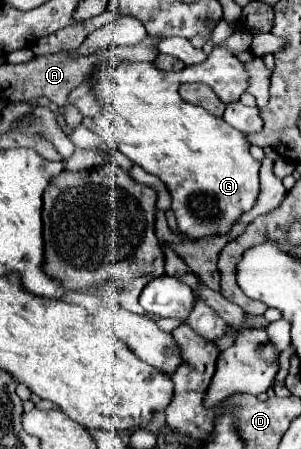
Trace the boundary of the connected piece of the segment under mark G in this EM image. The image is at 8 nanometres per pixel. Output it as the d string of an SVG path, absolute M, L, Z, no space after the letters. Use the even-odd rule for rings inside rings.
M236 31L216 49L212 49L210 57L204 63L190 65L182 71L166 73L156 69L152 63L106 63L90 77L96 83L96 99L104 105L104 111L100 113L100 127L104 129L102 141L120 149L132 163L140 165L146 173L152 173L166 183L172 197L172 209L176 213L178 229L190 239L228 235L238 217L256 205L256 199L260 195L260 161L250 155L250 143L246 141L242 131L230 127L224 119L210 115L206 109L182 101L178 85L206 83L214 89L222 103L236 103L248 87L248 75L238 55L250 49L252 37L254 35L250 31Z

